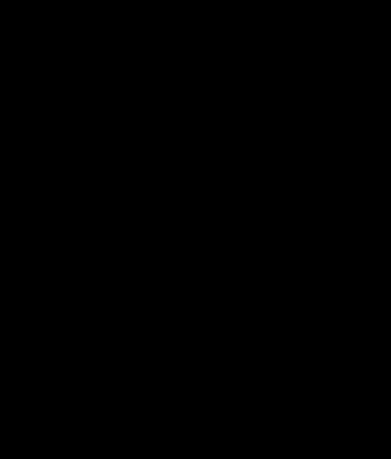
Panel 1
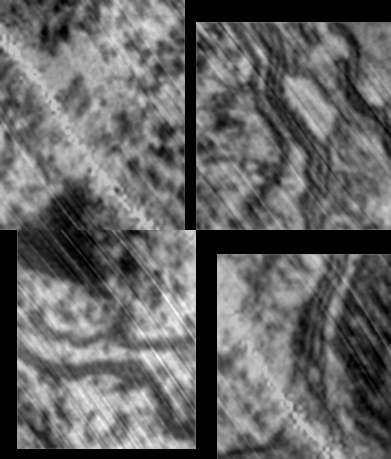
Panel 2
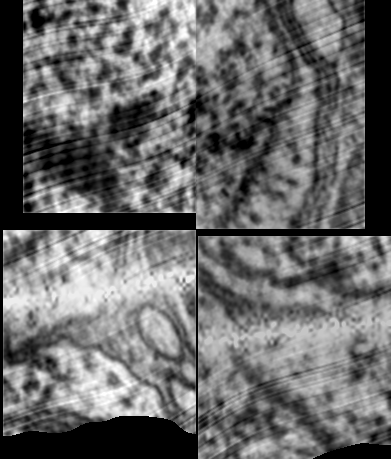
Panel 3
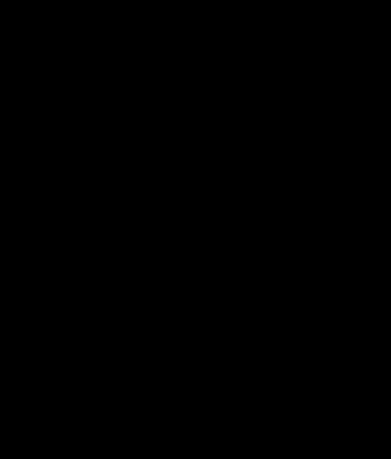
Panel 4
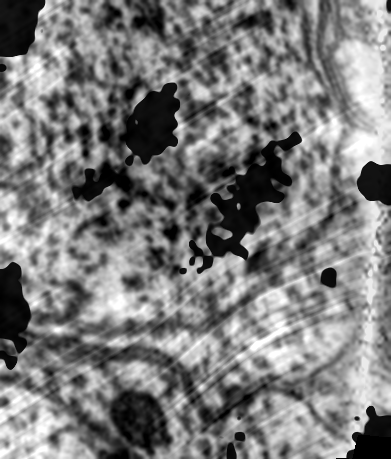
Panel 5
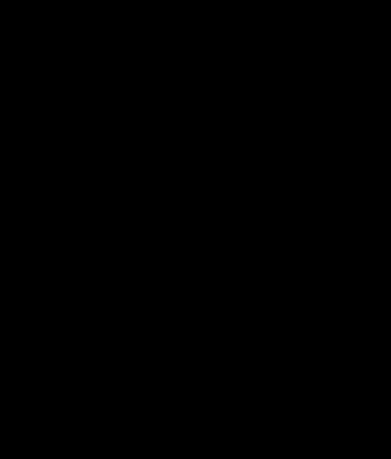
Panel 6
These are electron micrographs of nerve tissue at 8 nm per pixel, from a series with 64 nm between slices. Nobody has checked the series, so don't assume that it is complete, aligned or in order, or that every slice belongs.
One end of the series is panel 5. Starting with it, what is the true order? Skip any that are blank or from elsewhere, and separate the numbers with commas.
5, 3, 2

